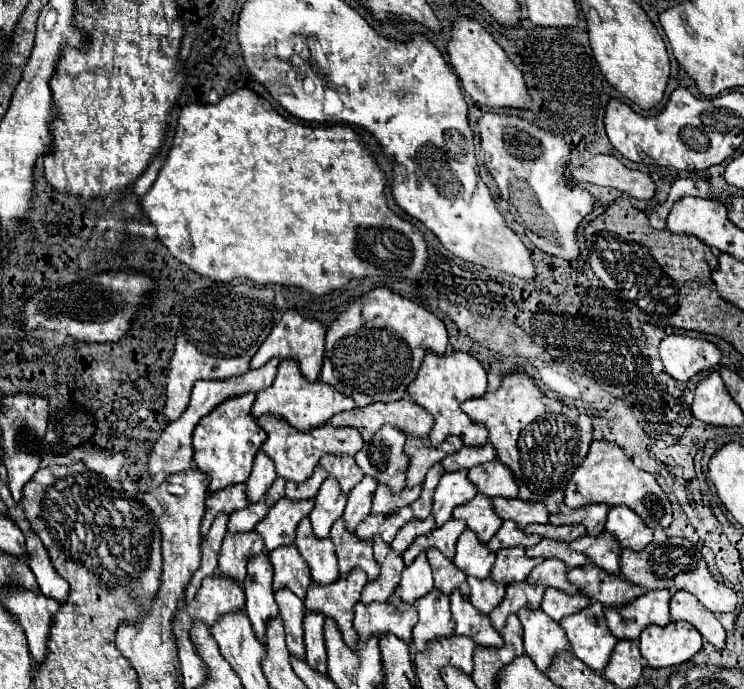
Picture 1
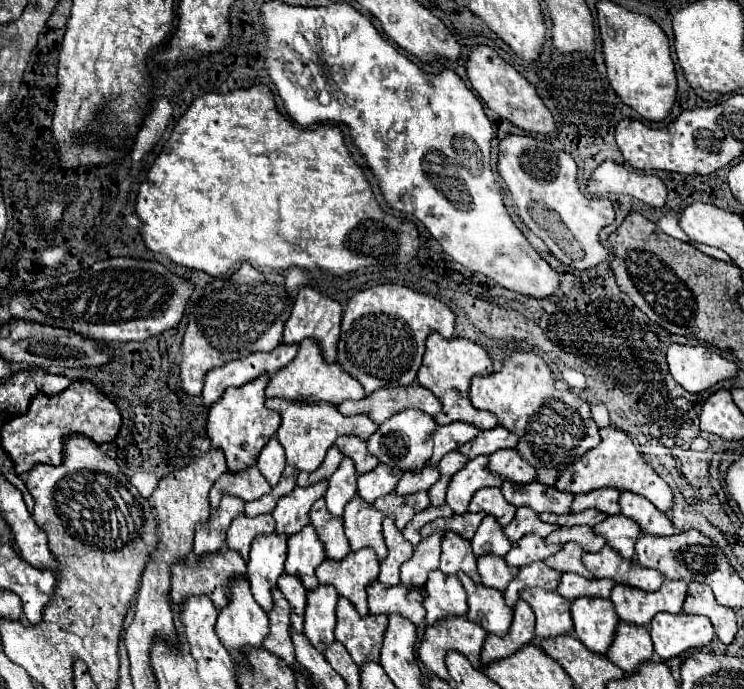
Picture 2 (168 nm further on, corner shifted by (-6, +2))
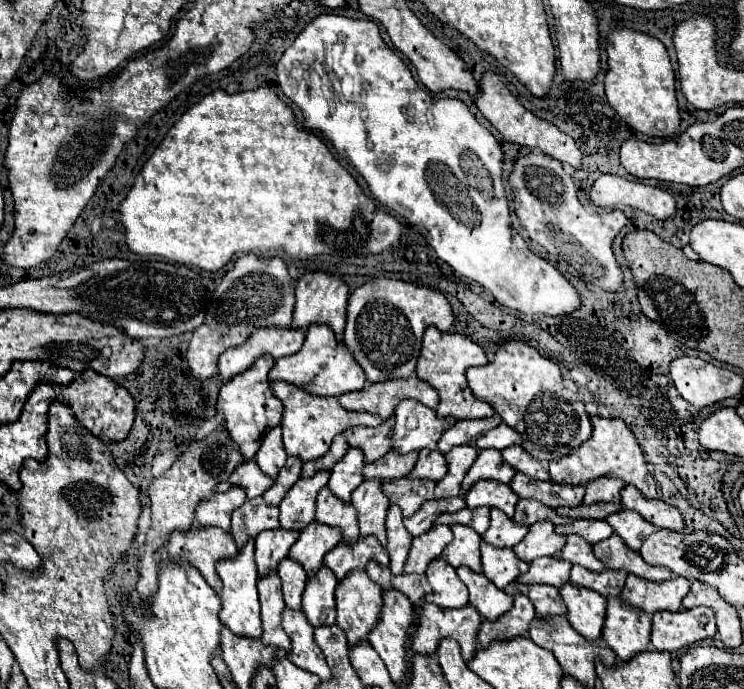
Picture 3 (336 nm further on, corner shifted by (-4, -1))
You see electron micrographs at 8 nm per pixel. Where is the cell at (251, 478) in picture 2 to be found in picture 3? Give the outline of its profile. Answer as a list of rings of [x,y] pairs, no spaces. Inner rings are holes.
[[[248,459],[236,467],[236,471],[230,475],[230,479],[226,483],[218,485],[218,491],[228,491],[230,487],[242,487],[246,491],[248,499],[254,499],[254,497],[262,495],[272,483],[274,483],[274,479],[264,475],[264,471],[256,465],[254,459]]]

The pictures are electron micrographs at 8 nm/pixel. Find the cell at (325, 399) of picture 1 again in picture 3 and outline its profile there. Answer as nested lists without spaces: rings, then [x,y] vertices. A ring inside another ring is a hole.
[[[316,323],[308,327],[302,349],[292,357],[280,357],[280,361],[276,361],[274,367],[270,369],[268,377],[270,381],[284,379],[298,387],[306,387],[306,383],[312,383],[318,377],[318,381],[314,381],[314,385],[318,387],[318,395],[332,395],[332,397],[338,397],[350,391],[360,391],[366,383],[366,373],[362,371],[362,367],[356,363],[356,359],[346,349],[346,345],[336,341],[336,337],[332,335],[332,329],[324,323]]]

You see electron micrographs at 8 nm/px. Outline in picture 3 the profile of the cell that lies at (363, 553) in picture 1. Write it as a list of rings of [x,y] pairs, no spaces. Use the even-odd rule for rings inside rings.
[[[380,479],[364,481],[360,487],[352,493],[352,505],[358,511],[358,523],[360,523],[360,535],[374,535],[382,545],[386,545],[386,513],[388,513],[388,497],[382,491]]]

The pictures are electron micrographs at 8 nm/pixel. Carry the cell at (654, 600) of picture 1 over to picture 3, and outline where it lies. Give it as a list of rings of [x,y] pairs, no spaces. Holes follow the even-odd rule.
[[[628,575],[624,593],[620,597],[628,605],[644,609],[652,615],[656,611],[678,611],[688,591],[690,581],[684,577],[672,577],[668,581],[646,581],[642,577]]]

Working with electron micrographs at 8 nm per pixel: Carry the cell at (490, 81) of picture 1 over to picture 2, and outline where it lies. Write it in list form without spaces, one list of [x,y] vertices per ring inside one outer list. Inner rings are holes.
[[[478,44],[472,48],[468,60],[466,60],[466,72],[468,80],[474,88],[474,92],[486,102],[486,106],[496,112],[500,118],[510,120],[518,128],[540,132],[540,134],[556,134],[556,126],[552,120],[552,114],[544,106],[542,98],[536,94],[536,88],[506,60],[502,60],[494,48]]]

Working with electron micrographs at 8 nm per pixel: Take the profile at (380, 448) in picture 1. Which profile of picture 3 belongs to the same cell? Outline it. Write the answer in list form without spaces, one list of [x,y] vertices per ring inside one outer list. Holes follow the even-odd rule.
[[[404,399],[396,407],[396,423],[392,443],[400,453],[410,453],[414,449],[436,449],[442,433],[456,423],[454,417],[440,419],[434,409],[424,407],[418,401]]]

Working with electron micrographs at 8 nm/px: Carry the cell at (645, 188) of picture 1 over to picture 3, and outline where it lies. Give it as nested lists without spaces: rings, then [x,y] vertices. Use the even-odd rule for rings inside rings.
[[[602,175],[600,179],[596,179],[590,197],[594,205],[604,209],[628,205],[642,209],[656,219],[670,219],[676,215],[676,201],[668,191],[638,181],[628,181],[616,175]]]

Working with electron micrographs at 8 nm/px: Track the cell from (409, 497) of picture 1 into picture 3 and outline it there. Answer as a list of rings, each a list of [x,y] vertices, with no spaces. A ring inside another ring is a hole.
[[[422,449],[410,475],[440,481],[446,475],[446,471],[448,471],[448,465],[446,465],[444,453],[440,453],[438,449],[434,449],[434,451],[432,449]]]

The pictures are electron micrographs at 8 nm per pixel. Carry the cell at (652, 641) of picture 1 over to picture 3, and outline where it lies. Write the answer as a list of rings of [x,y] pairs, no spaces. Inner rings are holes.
[[[694,607],[684,611],[658,611],[652,615],[652,645],[658,651],[678,651],[696,641],[714,637],[716,619],[712,609]]]

